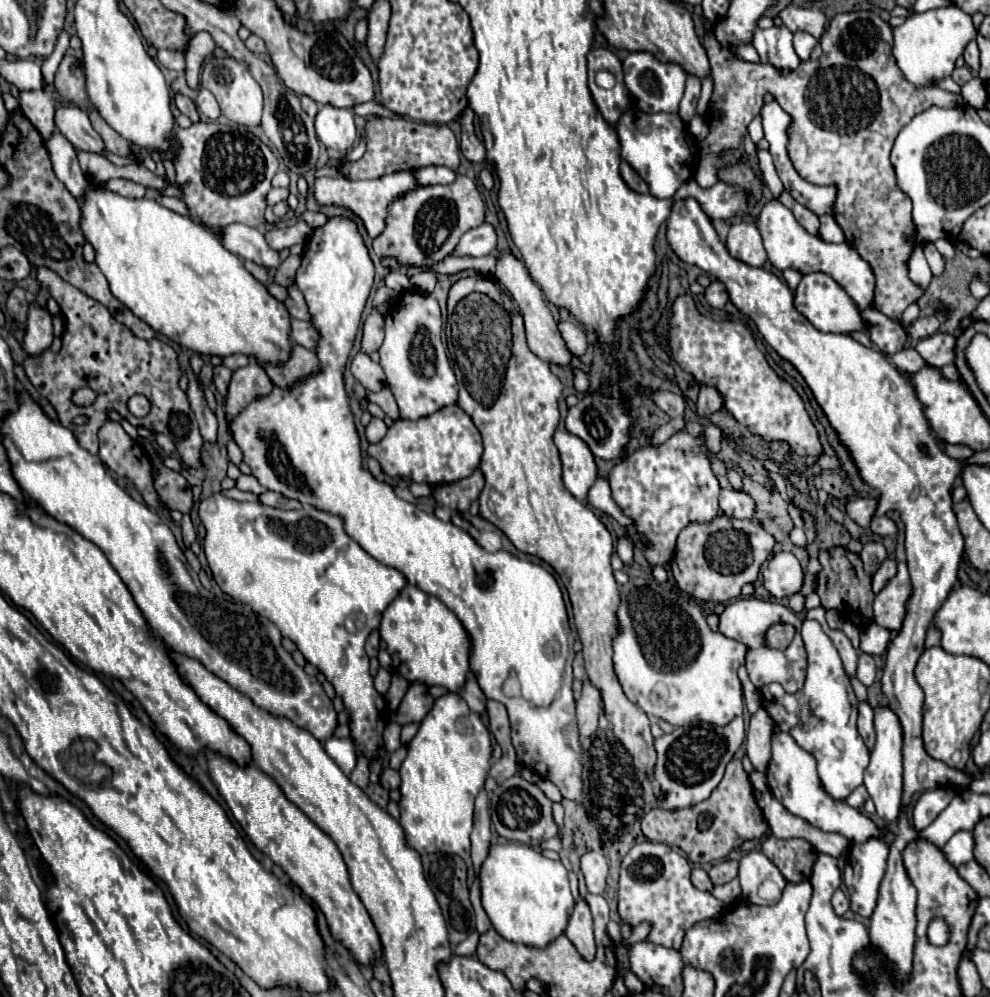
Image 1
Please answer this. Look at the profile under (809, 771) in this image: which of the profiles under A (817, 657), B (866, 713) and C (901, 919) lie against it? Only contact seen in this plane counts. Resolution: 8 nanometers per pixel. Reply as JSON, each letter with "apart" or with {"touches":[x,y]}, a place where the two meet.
{"A":{"touches":[815,762]},"B":"apart","C":{"touches":[894,837]}}

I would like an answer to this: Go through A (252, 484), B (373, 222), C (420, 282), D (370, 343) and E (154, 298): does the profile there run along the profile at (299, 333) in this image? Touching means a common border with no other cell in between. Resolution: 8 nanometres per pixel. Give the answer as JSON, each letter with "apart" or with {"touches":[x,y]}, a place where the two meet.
{"A":"apart","B":"apart","C":"apart","D":"apart","E":{"touches":[290,331]}}

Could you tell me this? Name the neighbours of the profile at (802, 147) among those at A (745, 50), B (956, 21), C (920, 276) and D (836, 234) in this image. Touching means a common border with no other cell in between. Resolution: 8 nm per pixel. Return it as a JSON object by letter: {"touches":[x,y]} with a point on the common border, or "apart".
{"A":{"touches":[746,60]},"B":{"touches":[899,67]},"C":{"touches":[907,270]},"D":{"touches":[840,227]}}

